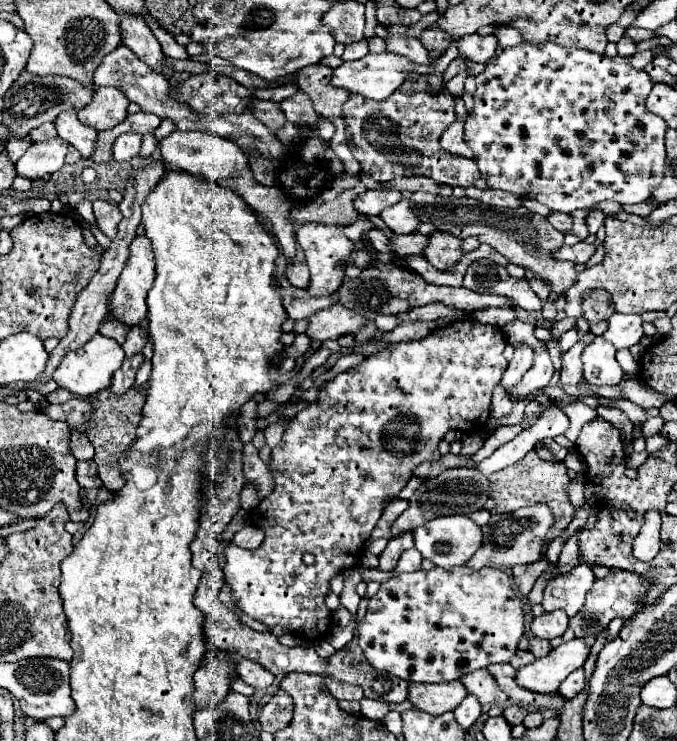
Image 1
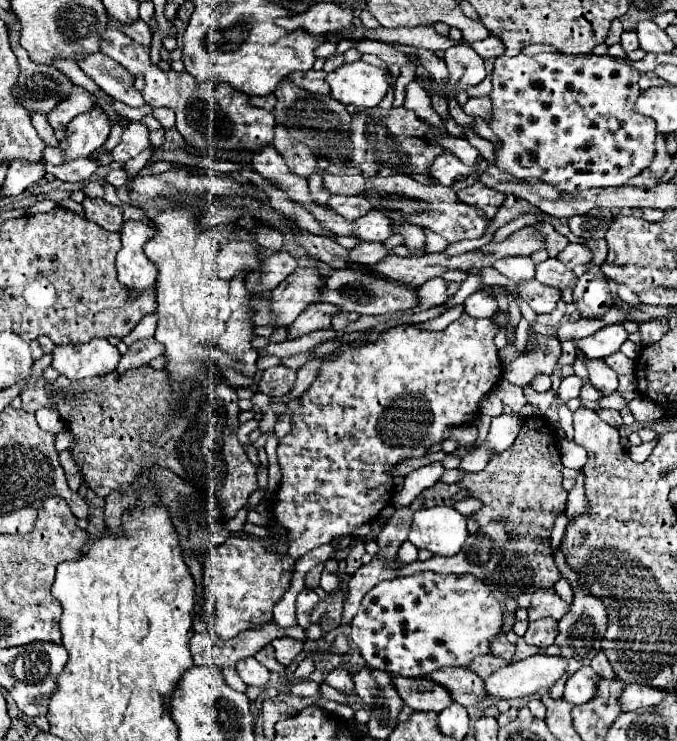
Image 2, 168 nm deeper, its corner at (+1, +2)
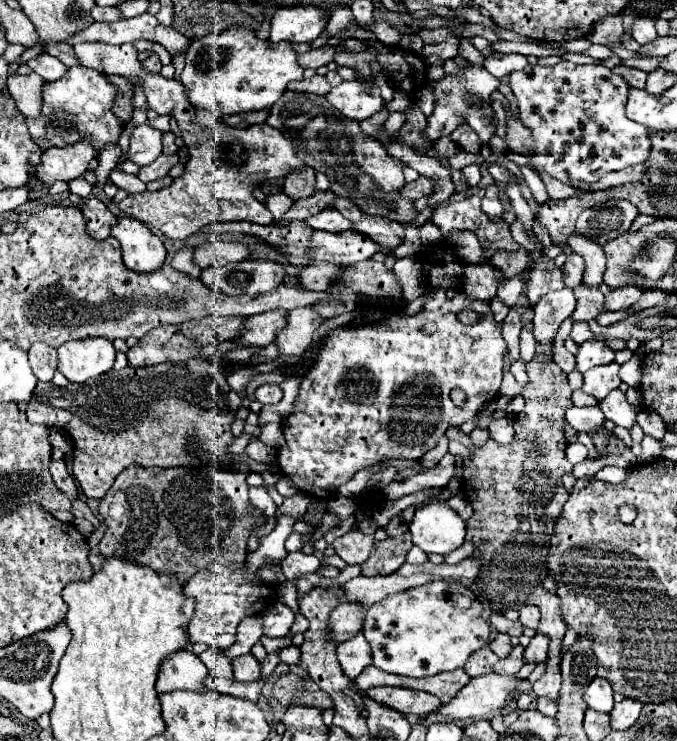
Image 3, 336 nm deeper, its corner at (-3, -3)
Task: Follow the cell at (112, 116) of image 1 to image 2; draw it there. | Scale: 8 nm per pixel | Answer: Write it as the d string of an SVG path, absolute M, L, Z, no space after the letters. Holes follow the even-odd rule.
M100 106L78 114L66 128L66 140L60 142L60 148L66 152L66 160L90 156L94 150L104 146L110 130L112 120Z

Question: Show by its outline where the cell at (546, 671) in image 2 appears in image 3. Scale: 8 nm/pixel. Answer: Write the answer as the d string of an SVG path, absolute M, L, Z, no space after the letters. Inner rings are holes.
M488 673L468 681L450 703L442 703L434 713L452 719L480 719L506 705L508 693L518 685L514 675Z

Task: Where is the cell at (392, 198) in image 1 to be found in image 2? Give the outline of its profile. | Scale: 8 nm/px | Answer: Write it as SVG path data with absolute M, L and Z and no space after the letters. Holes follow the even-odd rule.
M334 194L328 200L328 206L342 214L348 220L358 220L360 216L368 214L372 210L372 204L368 200L368 196L342 196L342 194Z

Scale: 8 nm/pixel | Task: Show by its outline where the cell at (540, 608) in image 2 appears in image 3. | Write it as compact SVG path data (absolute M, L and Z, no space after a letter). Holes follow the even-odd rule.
M524 605L524 607L520 609L520 617L518 617L518 621L520 621L524 627L532 627L532 629L536 629L536 627L538 627L538 619L540 619L538 607L534 607L534 605Z

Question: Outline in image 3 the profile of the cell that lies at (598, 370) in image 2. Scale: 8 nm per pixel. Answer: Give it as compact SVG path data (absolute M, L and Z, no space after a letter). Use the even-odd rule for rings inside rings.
M614 389L604 401L598 403L598 407L604 411L606 419L610 419L618 427L632 429L636 425L636 411L634 407L630 407L620 389Z

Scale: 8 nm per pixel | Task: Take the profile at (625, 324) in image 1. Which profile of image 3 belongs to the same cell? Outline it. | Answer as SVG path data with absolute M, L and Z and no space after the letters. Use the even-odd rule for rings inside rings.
M586 341L578 347L576 353L576 369L586 373L596 365L608 365L614 361L614 351L604 341Z

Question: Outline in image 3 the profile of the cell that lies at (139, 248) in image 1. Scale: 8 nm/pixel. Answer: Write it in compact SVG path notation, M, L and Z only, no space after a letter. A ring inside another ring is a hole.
M120 217L116 225L112 225L110 235L120 243L122 247L122 257L124 257L124 265L136 273L150 273L162 267L164 259L166 259L166 249L164 243L160 241L160 237L156 237L144 223L140 223L138 219L132 217Z

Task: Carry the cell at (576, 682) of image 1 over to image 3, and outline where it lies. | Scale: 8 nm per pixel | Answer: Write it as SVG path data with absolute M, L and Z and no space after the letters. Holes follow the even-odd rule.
M594 679L586 693L584 693L584 701L588 703L590 709L594 711L602 711L602 713L610 713L614 707L614 697L612 697L612 687L608 685L608 681L604 679Z

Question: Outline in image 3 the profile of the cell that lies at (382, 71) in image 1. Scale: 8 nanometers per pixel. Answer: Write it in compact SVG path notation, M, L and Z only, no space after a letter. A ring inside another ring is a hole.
M362 79L344 81L338 87L334 87L326 99L348 119L364 121L370 119L382 105L384 99L380 97L380 89L376 85L364 87Z

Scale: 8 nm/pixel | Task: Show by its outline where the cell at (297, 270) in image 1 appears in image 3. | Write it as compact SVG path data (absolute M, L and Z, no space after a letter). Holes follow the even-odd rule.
M240 261L222 267L208 267L200 273L200 281L212 291L230 297L266 293L282 285L284 267L272 261Z

